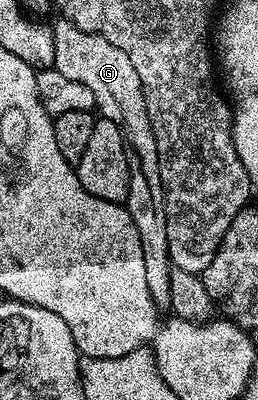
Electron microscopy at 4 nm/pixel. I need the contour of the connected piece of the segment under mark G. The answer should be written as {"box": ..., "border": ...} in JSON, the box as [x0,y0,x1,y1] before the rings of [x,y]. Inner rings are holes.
{"box":[52,17,173,309],"border":[[[63,17],[57,18],[57,20],[52,27],[54,57],[56,58],[54,70],[63,73],[65,77],[70,77],[70,81],[82,81],[82,85],[86,85],[86,89],[90,89],[90,93],[94,93],[95,110],[103,118],[114,121],[114,125],[118,125],[118,129],[122,129],[124,141],[128,145],[128,164],[132,170],[130,193],[126,206],[134,221],[134,229],[138,229],[138,237],[142,241],[142,262],[146,265],[146,289],[150,289],[150,297],[157,309],[171,308],[170,273],[173,265],[166,241],[166,205],[164,204],[162,177],[158,169],[158,141],[154,141],[154,129],[150,125],[150,113],[146,109],[142,81],[138,81],[138,69],[134,69],[130,57],[126,57],[126,53],[122,53],[122,49],[118,49],[118,45],[110,45],[110,41],[106,41],[106,37],[86,33]]]}

